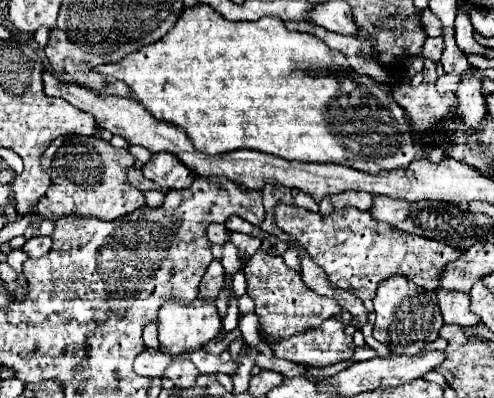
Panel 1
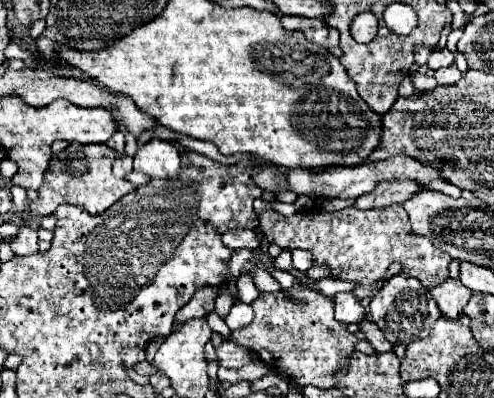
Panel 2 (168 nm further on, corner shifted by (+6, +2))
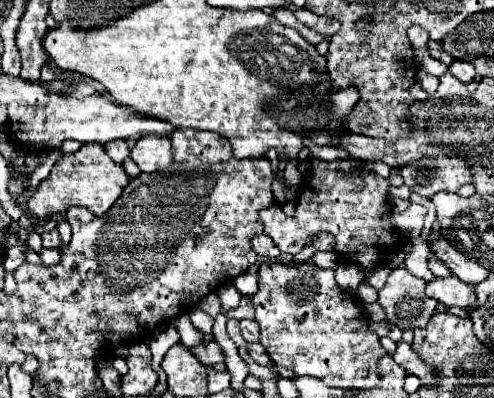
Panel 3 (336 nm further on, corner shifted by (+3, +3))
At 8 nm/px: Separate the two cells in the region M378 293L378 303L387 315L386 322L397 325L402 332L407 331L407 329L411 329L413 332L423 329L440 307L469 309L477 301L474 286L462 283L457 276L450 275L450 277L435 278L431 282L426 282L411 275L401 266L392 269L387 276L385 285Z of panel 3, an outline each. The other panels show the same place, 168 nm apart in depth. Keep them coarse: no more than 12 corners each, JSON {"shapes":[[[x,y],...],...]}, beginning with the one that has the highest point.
{"shapes":[[[392,269],[379,293],[386,322],[426,327],[441,305],[427,282]],[[454,275],[427,282],[426,294],[443,308],[469,309],[474,286]]]}

